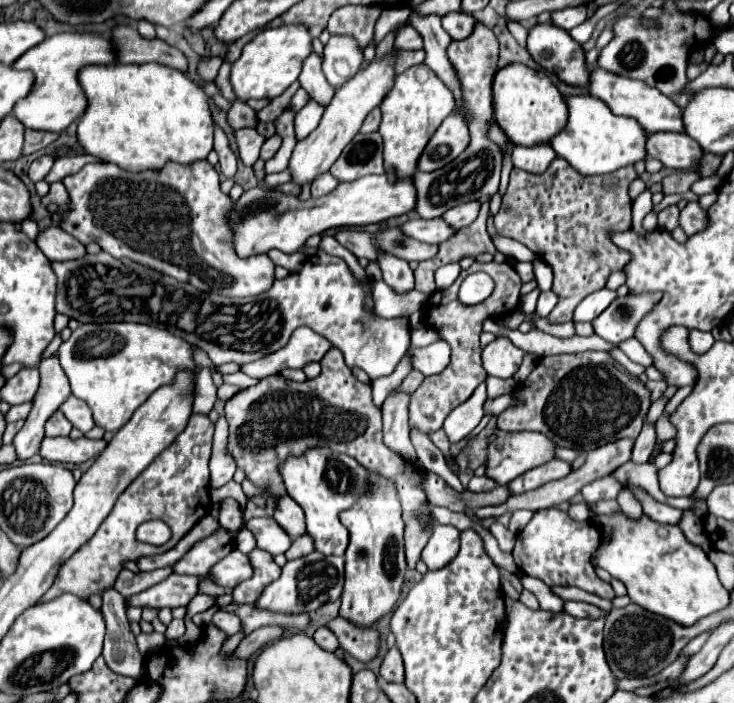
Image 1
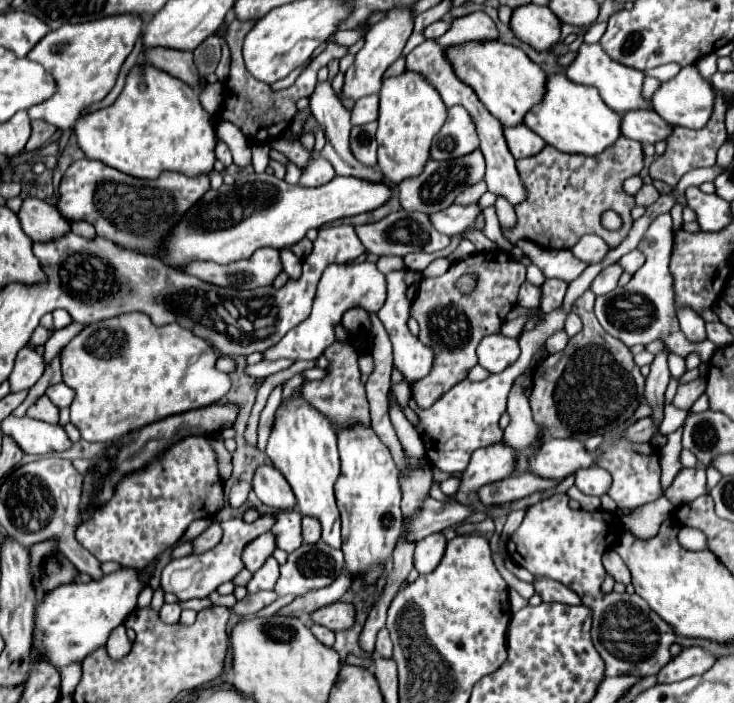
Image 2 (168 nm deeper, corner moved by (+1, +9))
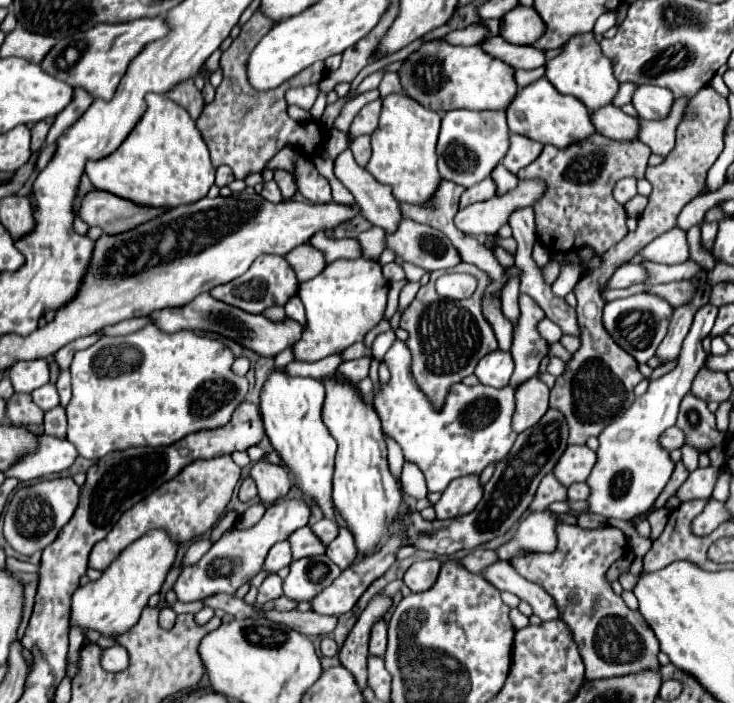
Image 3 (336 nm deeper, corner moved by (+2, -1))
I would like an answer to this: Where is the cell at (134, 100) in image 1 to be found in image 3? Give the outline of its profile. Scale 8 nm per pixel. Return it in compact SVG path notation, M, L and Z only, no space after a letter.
M148 94L146 104L146 114L122 146L110 156L86 164L86 174L92 186L148 208L166 210L198 202L214 184L216 170L196 122L190 120L190 114L184 108L164 94Z

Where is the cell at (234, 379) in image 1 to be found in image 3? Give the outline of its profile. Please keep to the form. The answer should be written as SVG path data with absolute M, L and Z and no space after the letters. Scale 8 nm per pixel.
M334 354L334 356L328 356L324 360L318 360L318 362L300 362L300 360L294 360L288 364L288 372L290 374L298 374L298 376L310 376L310 378L324 378L332 372L336 372L336 368L342 364L342 354Z

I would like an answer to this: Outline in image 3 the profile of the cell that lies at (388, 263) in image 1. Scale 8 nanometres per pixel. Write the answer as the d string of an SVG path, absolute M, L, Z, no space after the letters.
M396 340L384 356L390 380L386 384L380 382L380 388L374 390L374 408L382 420L382 432L400 444L406 462L422 470L428 492L442 492L450 480L460 476L480 476L486 466L502 460L518 436L512 430L512 386L498 390L478 384L472 386L472 392L462 392L462 400L444 402L442 410L436 410L410 374L410 360L412 356L406 344Z

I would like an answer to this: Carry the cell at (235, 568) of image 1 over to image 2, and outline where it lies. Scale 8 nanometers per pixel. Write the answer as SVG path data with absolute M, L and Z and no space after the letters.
M267 532L267 534L255 538L255 542L247 544L243 548L243 564L245 564L245 568L249 572L257 572L263 566L263 562L273 554L273 550L275 550L273 534Z

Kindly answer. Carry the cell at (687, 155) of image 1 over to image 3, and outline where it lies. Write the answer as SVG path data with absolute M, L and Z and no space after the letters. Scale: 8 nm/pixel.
M602 106L598 112L590 112L590 120L598 132L612 140L634 140L638 138L638 120L624 114L616 106Z

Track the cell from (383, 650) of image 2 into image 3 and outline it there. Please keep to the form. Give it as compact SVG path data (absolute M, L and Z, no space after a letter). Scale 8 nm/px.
M376 620L370 634L372 634L370 636L370 654L384 656L384 652L386 652L386 622Z

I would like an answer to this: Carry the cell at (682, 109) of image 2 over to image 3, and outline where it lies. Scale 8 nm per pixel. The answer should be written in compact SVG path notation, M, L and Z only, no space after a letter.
M640 84L640 86L636 86L636 90L632 94L632 106L636 108L638 116L646 118L646 120L666 118L670 114L672 104L674 104L674 98L668 88Z

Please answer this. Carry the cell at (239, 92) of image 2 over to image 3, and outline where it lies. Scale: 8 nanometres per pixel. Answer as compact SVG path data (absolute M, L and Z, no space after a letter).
M260 10L252 14L252 18L242 26L240 36L230 44L228 50L222 52L220 58L220 68L222 68L222 84L216 90L216 98L204 106L202 116L196 120L196 126L210 150L210 158L214 168L226 164L232 168L234 176L238 180L244 180L252 172L262 172L268 164L268 160L278 154L284 146L294 146L300 148L306 156L314 156L322 144L324 144L324 134L320 134L318 124L300 124L288 116L288 106L284 100L284 92L294 86L310 86L318 84L324 78L326 64L318 62L312 64L310 68L302 70L294 80L286 80L286 84L280 84L278 88L270 92L258 92L250 86L248 74L246 74L246 64L248 56L254 50L254 46L260 42L260 38L270 32L270 28L276 22L266 18Z

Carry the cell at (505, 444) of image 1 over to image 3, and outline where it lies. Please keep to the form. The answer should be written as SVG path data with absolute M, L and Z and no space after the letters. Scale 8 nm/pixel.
M462 476L458 480L452 480L448 488L442 492L440 500L434 504L436 518L446 520L468 514L476 508L480 498L482 498L482 486L476 476Z

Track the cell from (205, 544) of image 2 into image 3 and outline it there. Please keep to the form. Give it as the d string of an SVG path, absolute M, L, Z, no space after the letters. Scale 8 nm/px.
M230 510L232 512L232 516L230 514L226 514L226 516L222 516L220 520L218 520L218 524L212 528L212 532L210 532L210 540L212 542L216 542L228 528L232 528L232 524L236 522L236 518L238 518L238 514L234 512L234 510Z

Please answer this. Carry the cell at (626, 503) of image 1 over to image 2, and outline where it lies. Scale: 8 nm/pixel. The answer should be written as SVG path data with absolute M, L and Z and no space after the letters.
M665 496L659 500L633 508L629 514L621 514L621 524L629 528L637 538L651 538L657 534L659 524L671 516L675 508L667 502Z

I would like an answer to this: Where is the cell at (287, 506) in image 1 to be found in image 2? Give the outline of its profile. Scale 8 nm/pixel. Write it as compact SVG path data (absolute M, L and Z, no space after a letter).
M273 466L257 468L253 490L257 498L273 510L291 510L295 506L295 494L291 494L291 486L287 486L283 474L279 474L279 470Z

